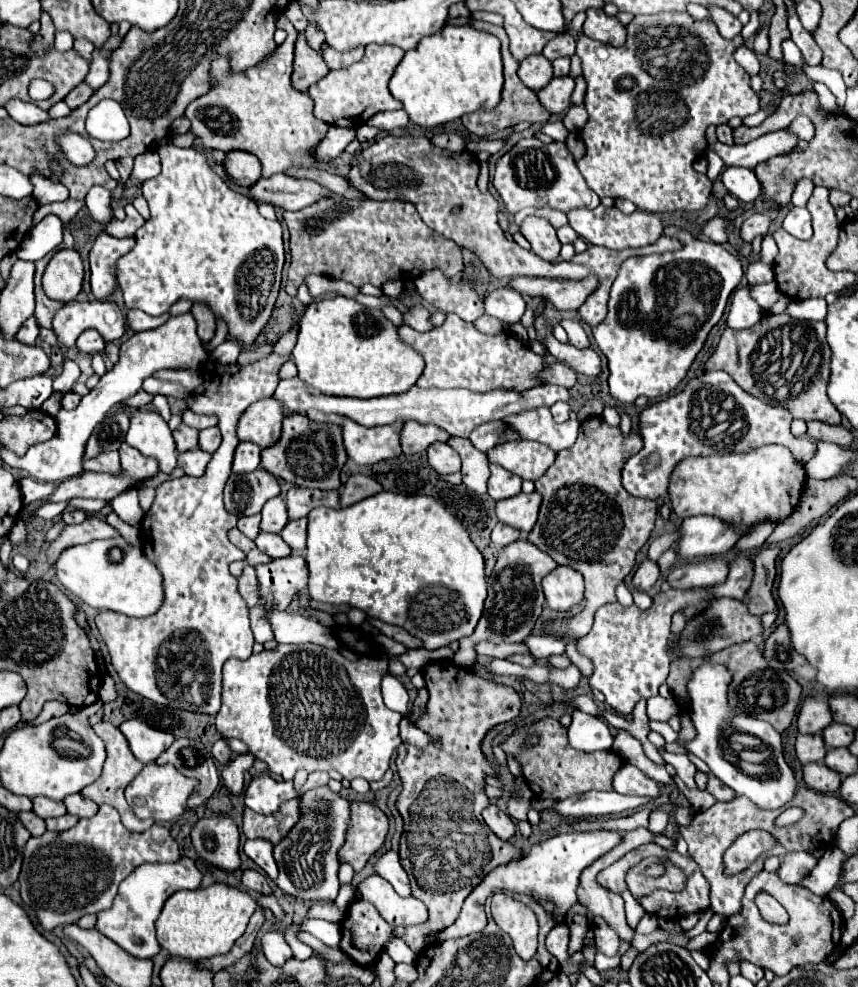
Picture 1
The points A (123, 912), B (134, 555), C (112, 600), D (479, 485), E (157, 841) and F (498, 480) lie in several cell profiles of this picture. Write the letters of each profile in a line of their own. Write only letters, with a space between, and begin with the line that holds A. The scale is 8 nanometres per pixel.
A
B C
D
E
F

